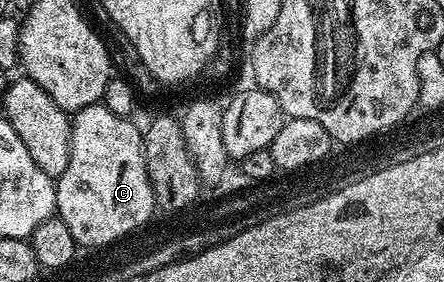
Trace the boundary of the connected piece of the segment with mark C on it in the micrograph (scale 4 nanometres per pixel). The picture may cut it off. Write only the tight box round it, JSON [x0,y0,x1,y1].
[56,103,154,249]

